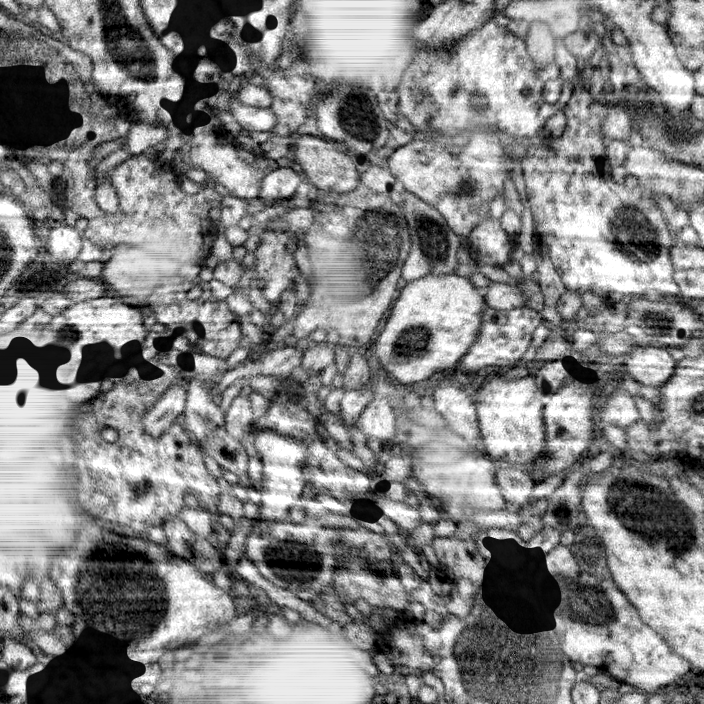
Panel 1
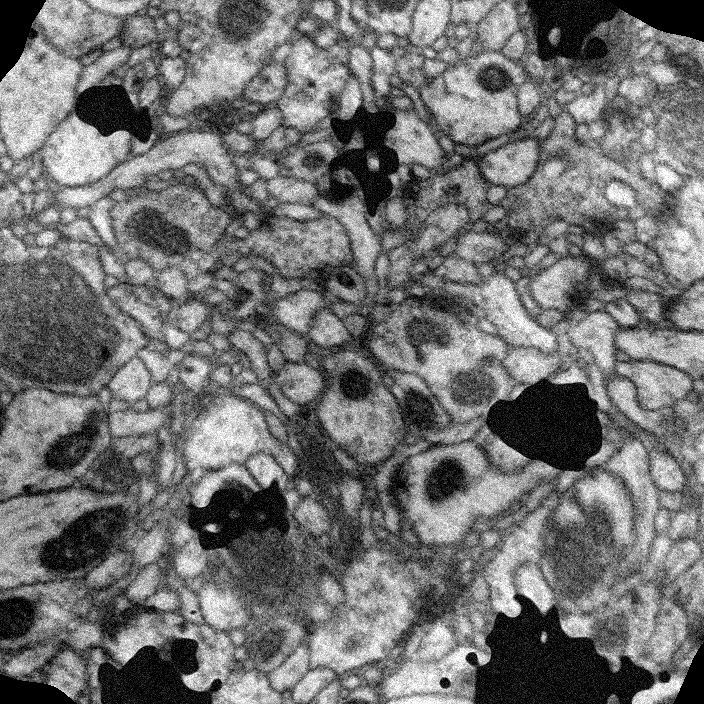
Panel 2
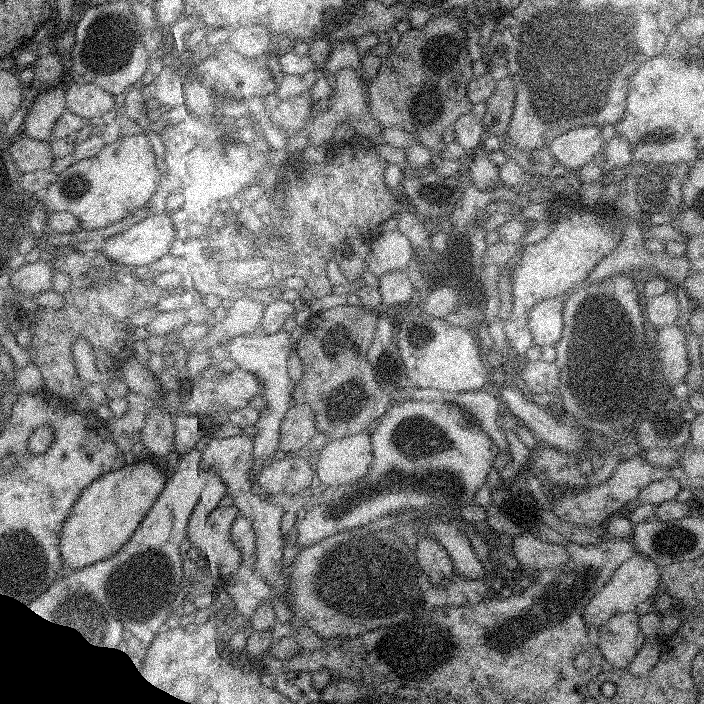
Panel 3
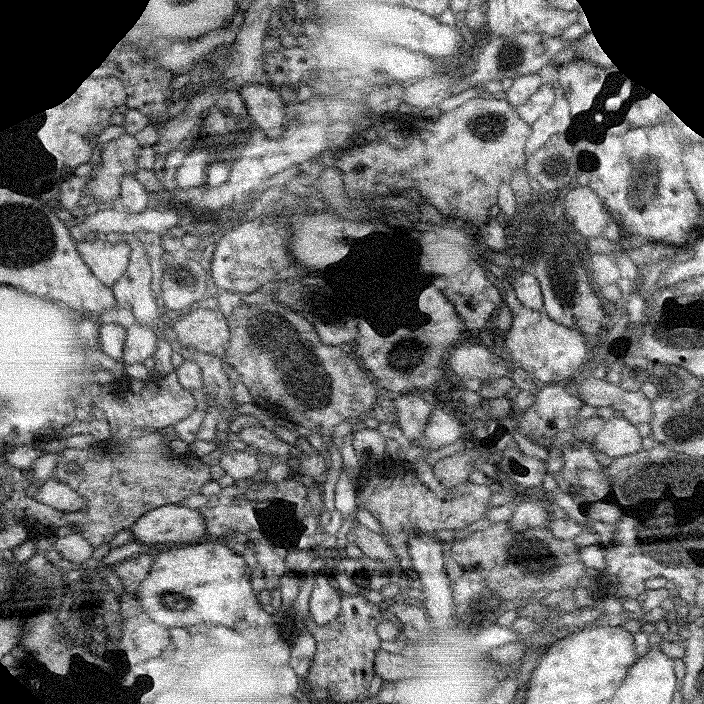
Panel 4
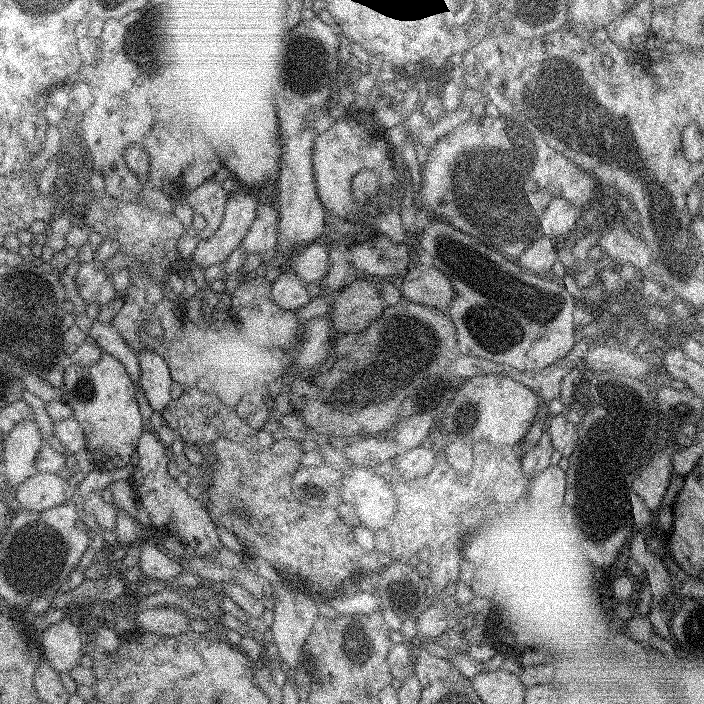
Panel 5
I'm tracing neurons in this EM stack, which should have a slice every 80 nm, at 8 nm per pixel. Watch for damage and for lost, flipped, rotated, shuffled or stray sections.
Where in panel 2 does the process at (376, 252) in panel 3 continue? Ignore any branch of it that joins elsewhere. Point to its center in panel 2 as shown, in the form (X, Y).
(293, 313)

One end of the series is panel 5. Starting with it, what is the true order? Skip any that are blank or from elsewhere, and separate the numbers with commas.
5, 3, 2, 4, 1

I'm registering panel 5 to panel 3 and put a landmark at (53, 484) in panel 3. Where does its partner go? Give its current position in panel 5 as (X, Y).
(161, 122)

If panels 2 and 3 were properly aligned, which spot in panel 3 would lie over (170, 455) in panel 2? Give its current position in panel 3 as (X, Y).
(605, 227)

